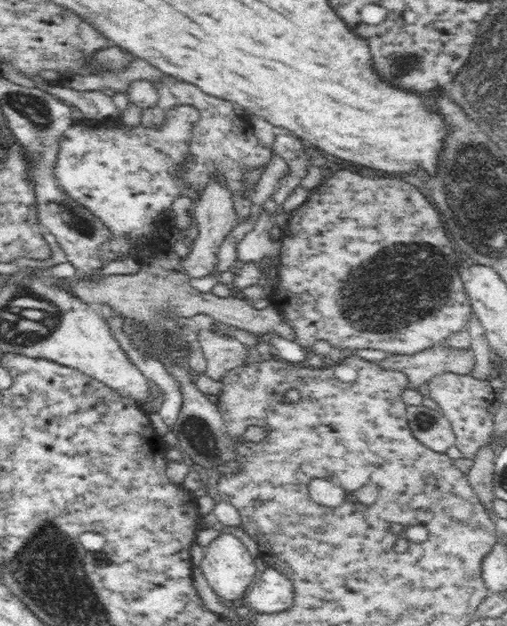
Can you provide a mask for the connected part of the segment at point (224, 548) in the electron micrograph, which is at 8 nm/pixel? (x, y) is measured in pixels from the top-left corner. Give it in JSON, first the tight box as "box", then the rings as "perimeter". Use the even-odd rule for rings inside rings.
{"box":[198,534,261,602],"perimeter":[[[219,534],[215,540],[204,548],[204,555],[198,567],[213,591],[219,597],[233,602],[236,599],[243,599],[247,587],[251,585],[261,566],[258,559],[251,556],[251,553],[237,537],[232,534]]]}

